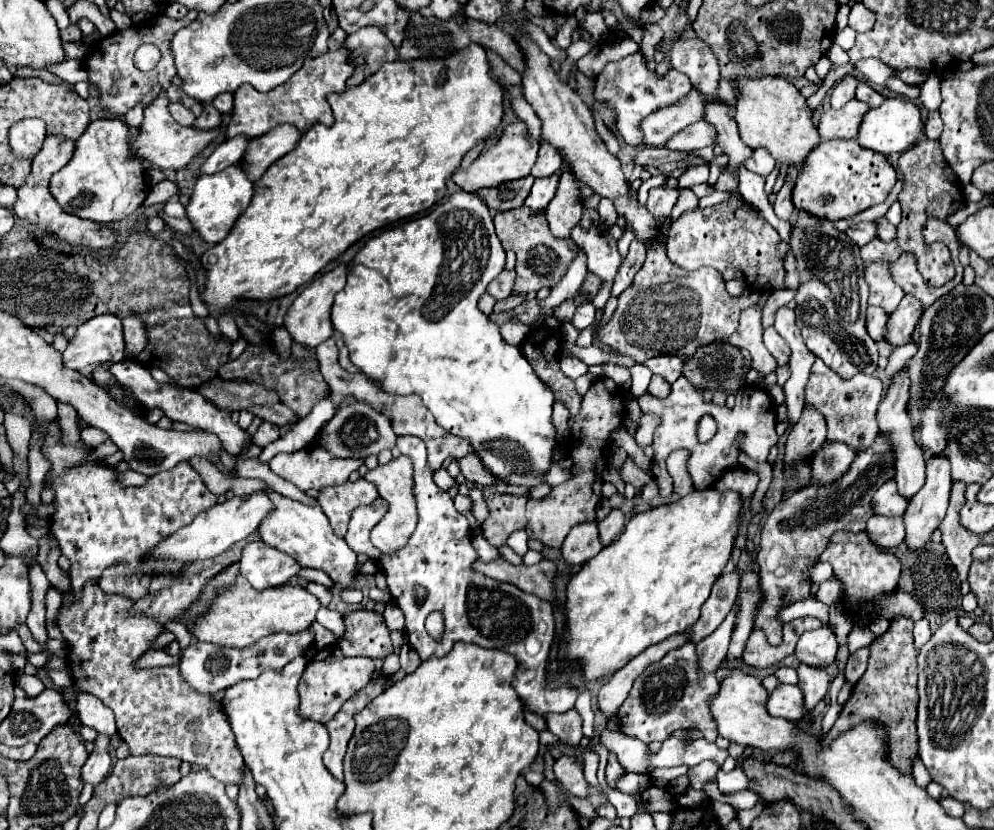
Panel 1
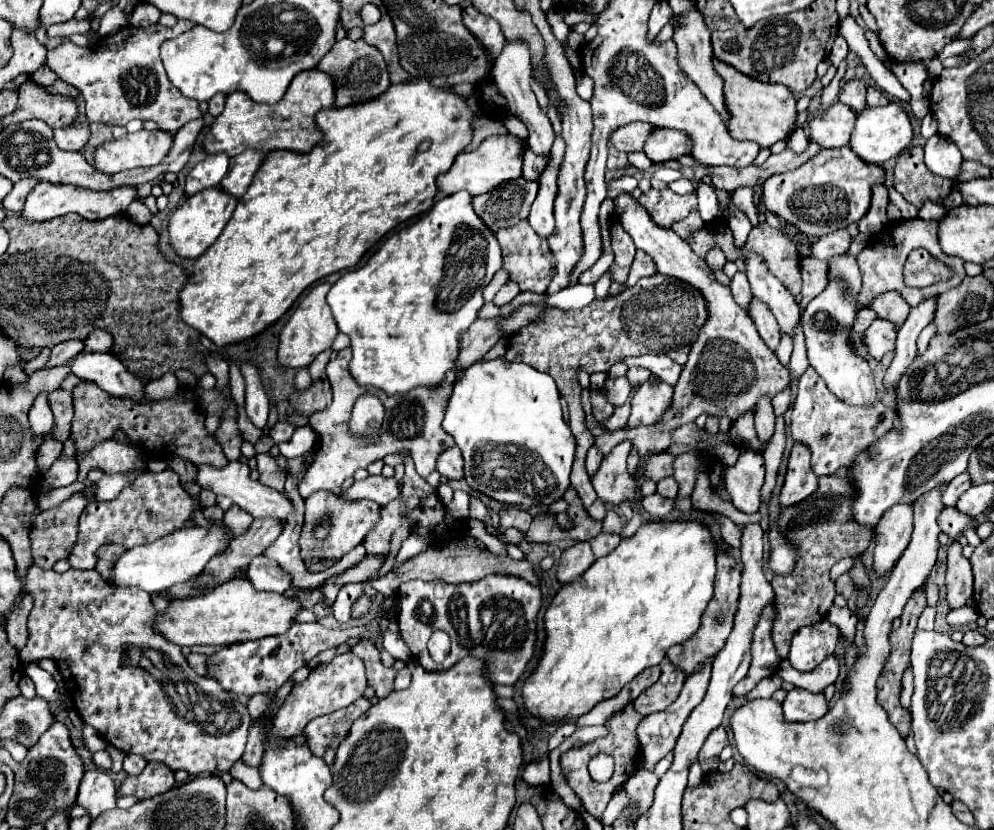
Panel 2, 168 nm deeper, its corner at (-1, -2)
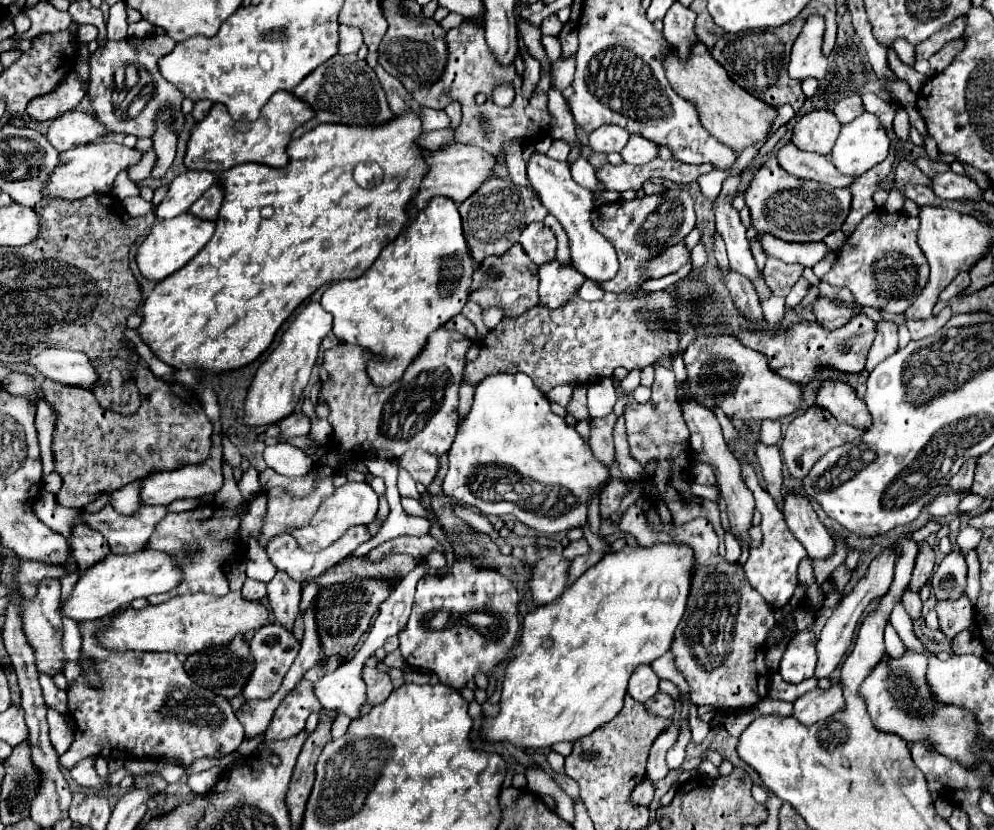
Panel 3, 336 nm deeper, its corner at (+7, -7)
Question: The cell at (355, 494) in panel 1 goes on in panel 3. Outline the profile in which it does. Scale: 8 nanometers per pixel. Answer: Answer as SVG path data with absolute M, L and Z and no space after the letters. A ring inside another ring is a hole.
M353 525L353 527L349 527L347 531L345 531L345 535L341 537L341 539L337 539L333 545L329 545L325 551L319 551L319 553L305 553L299 545L297 545L297 541L295 541L295 537L291 537L291 535L277 535L277 537L273 537L269 543L267 543L267 555L269 555L269 559L273 561L273 565L277 567L277 569L281 569L281 571L285 571L287 575L291 575L291 579L295 579L297 583L305 583L305 581L309 581L309 579L313 579L313 577L319 577L321 573L325 573L327 569L331 569L339 559L343 559L343 557L347 557L353 549L357 549L361 543L365 543L365 541L369 541L371 539L371 533L369 533L369 529L367 529L367 525Z

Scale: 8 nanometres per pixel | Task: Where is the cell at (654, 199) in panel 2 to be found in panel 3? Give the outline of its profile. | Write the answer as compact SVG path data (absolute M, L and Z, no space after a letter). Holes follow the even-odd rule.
M669 189L663 195L645 195L643 199L633 201L615 201L605 203L593 209L593 227L617 249L619 255L619 271L613 279L599 283L603 291L615 293L635 293L637 285L643 283L643 275L639 275L639 263L643 259L651 259L651 255L659 255L663 247L679 243L683 237L691 233L695 227L695 211L693 199L685 189Z

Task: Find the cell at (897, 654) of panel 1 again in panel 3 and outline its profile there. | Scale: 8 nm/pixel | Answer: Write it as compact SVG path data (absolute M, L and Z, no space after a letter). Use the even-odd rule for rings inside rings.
M923 541L921 551L917 555L917 563L915 563L915 571L913 571L913 579L909 583L909 589L915 593L921 591L921 587L927 583L931 573L933 573L933 549Z

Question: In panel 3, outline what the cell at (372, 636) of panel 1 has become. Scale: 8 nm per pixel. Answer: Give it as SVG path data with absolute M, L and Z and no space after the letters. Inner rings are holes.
M365 669L361 671L361 677L367 685L367 701L371 705L381 705L389 693L393 691L393 685L391 685L391 679L385 671L379 671L379 669Z

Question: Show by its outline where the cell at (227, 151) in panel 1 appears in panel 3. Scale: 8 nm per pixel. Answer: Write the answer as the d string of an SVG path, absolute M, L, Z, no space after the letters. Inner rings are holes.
M185 171L177 175L169 185L165 199L157 205L155 215L159 219L171 219L189 211L191 203L195 203L213 181L215 175L211 171Z

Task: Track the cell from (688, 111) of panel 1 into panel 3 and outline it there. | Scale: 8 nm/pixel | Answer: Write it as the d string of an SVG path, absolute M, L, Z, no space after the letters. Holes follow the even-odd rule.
M603 125L597 131L589 135L589 145L597 153L613 153L613 151L623 151L627 145L629 131L619 127L619 125Z

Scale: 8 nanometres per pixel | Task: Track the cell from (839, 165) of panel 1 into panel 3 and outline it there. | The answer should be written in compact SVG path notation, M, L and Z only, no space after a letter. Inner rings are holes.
M771 157L755 173L745 203L751 209L751 221L757 231L771 233L783 241L813 241L813 237L823 241L825 235L841 229L845 223L851 211L851 191L849 187L833 189L819 181L787 175L779 165L775 165L775 157Z

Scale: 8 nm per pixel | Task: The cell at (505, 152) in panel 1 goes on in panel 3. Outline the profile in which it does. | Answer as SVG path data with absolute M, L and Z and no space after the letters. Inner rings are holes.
M451 143L445 151L423 151L425 159L427 159L427 165L429 165L429 173L423 177L423 183L421 183L421 189L419 193L415 195L413 199L413 205L423 209L427 207L427 203L433 199L433 197L449 197L453 199L457 205L463 203L463 199L467 199L469 195L473 195L487 179L493 177L493 167L495 167L495 157L485 153L483 149L479 147L473 147L473 145L463 145L463 143Z

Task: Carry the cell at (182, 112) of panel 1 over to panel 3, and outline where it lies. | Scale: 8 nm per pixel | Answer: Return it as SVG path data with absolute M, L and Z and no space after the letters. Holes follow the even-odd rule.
M147 35L147 37L125 37L121 41L107 41L89 59L89 87L87 95L91 107L103 127L111 133L131 133L135 137L151 137L157 129L157 113L161 109L175 111L175 135L181 135L185 115L181 101L185 99L179 89L171 87L157 69L157 59L167 55L175 47L169 35Z

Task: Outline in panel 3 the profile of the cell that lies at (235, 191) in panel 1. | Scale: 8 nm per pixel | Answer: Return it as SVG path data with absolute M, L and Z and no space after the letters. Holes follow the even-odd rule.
M189 211L167 221L157 221L137 251L137 263L139 263L143 277L153 279L153 281L161 281L169 277L177 269L187 265L207 245L213 233L215 233L215 221L197 219Z

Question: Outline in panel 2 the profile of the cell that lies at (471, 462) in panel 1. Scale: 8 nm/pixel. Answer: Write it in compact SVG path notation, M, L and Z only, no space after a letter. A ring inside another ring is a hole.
M457 446L445 450L439 458L437 458L437 468L435 468L441 476L445 476L447 480L457 480L463 478L463 456L461 450Z

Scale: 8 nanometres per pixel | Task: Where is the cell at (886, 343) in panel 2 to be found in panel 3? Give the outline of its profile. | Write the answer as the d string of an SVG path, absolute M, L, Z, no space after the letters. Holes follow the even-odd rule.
M855 315L851 323L835 331L827 331L821 325L809 325L805 321L805 323L793 325L789 331L779 333L779 335L769 335L767 331L739 329L737 337L745 347L767 355L769 367L781 377L795 383L807 383L815 377L821 365L831 365L845 373L861 373L865 369L867 351L875 339L875 321L865 315Z

